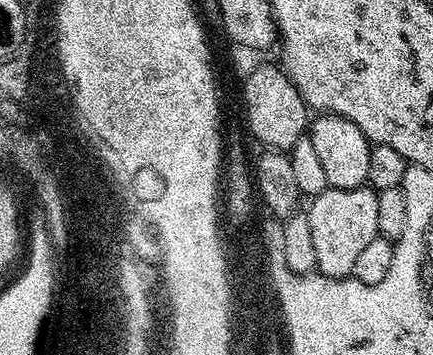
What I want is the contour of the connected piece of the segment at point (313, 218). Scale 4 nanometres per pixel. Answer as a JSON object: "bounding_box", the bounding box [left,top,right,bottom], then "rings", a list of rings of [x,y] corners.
{"bounding_box":[305,187,379,279],"rings":[[[369,187],[356,189],[332,189],[326,188],[320,196],[309,202],[310,210],[305,214],[308,223],[312,227],[312,243],[316,247],[317,272],[323,277],[337,277],[339,279],[351,276],[356,267],[356,258],[360,251],[372,243],[374,237],[379,236],[378,224],[376,223],[376,203],[378,194]]]}

